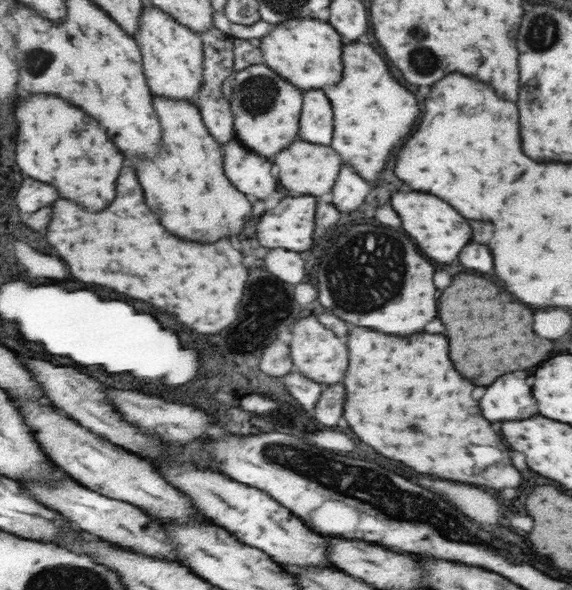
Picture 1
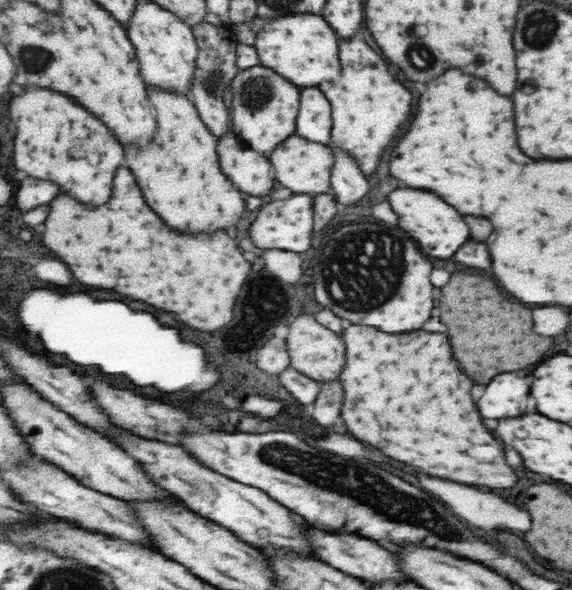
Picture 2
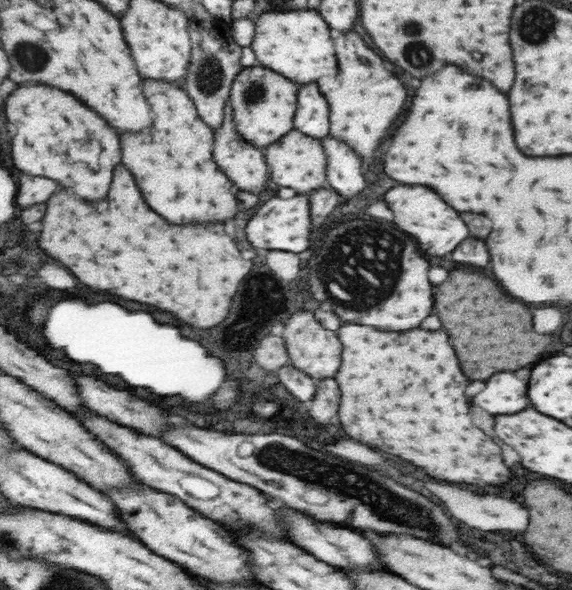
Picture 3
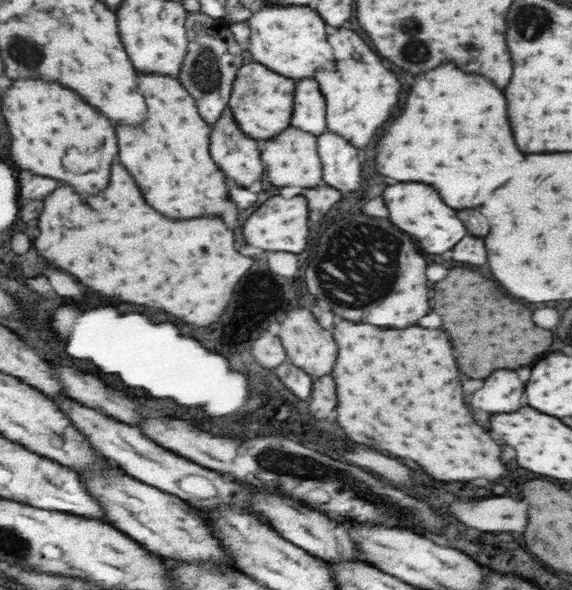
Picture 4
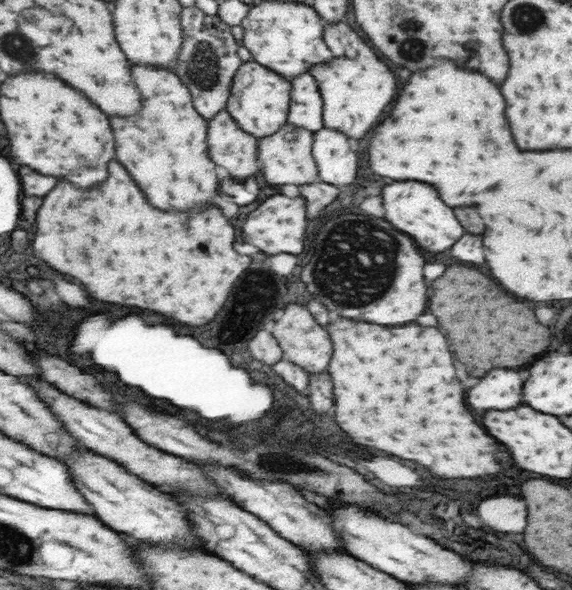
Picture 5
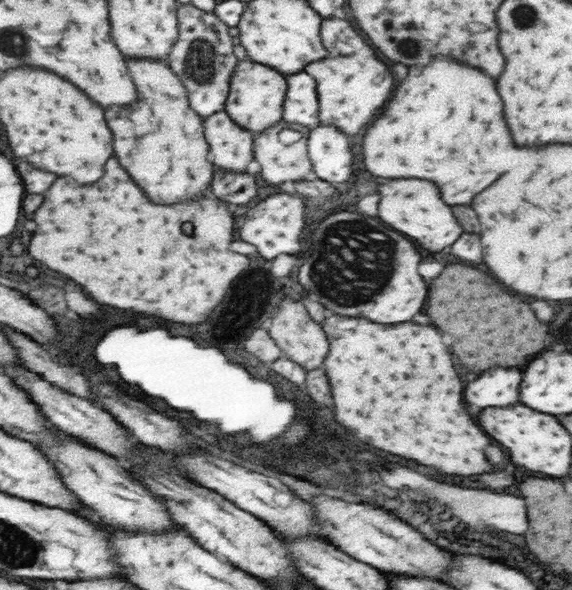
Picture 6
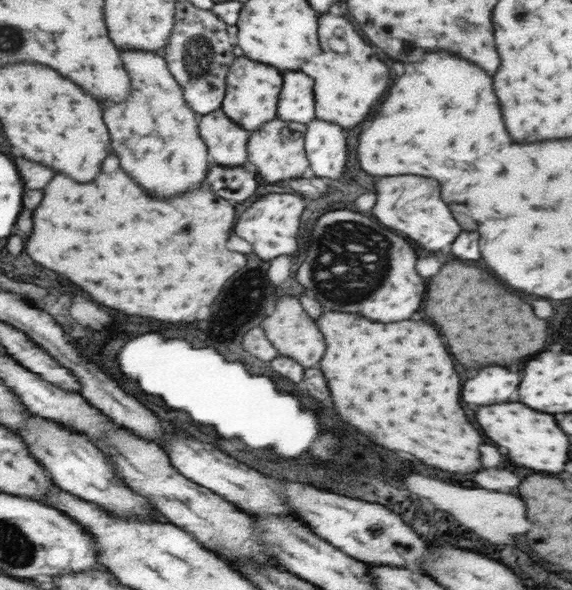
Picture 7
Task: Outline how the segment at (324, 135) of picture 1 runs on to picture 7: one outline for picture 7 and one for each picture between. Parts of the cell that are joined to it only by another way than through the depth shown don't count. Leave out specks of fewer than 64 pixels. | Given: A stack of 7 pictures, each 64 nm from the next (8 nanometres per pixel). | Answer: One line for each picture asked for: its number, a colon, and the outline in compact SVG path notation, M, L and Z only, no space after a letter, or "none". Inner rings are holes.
2: M319 88L303 90L303 106L299 112L299 134L319 144L331 144L331 132L335 128L331 118L331 102Z
3: M317 84L301 86L299 90L299 112L295 116L295 130L307 136L325 140L331 134L329 104Z
4: M313 78L297 82L293 126L301 128L305 132L311 132L315 136L321 136L329 130L323 88Z
5: M303 74L291 80L295 90L293 90L293 100L291 100L291 114L289 122L301 128L307 128L311 132L321 132L327 128L325 124L325 104L323 104L323 92L315 78L311 74Z
6: M309 72L299 76L287 76L289 90L285 102L285 120L291 124L301 124L319 128L321 126L321 102L319 102L319 84Z
7: M283 72L285 76L285 86L283 86L283 94L279 100L279 120L289 120L293 124L313 124L319 116L317 116L317 96L315 96L315 82L311 76L307 76L307 72Z

